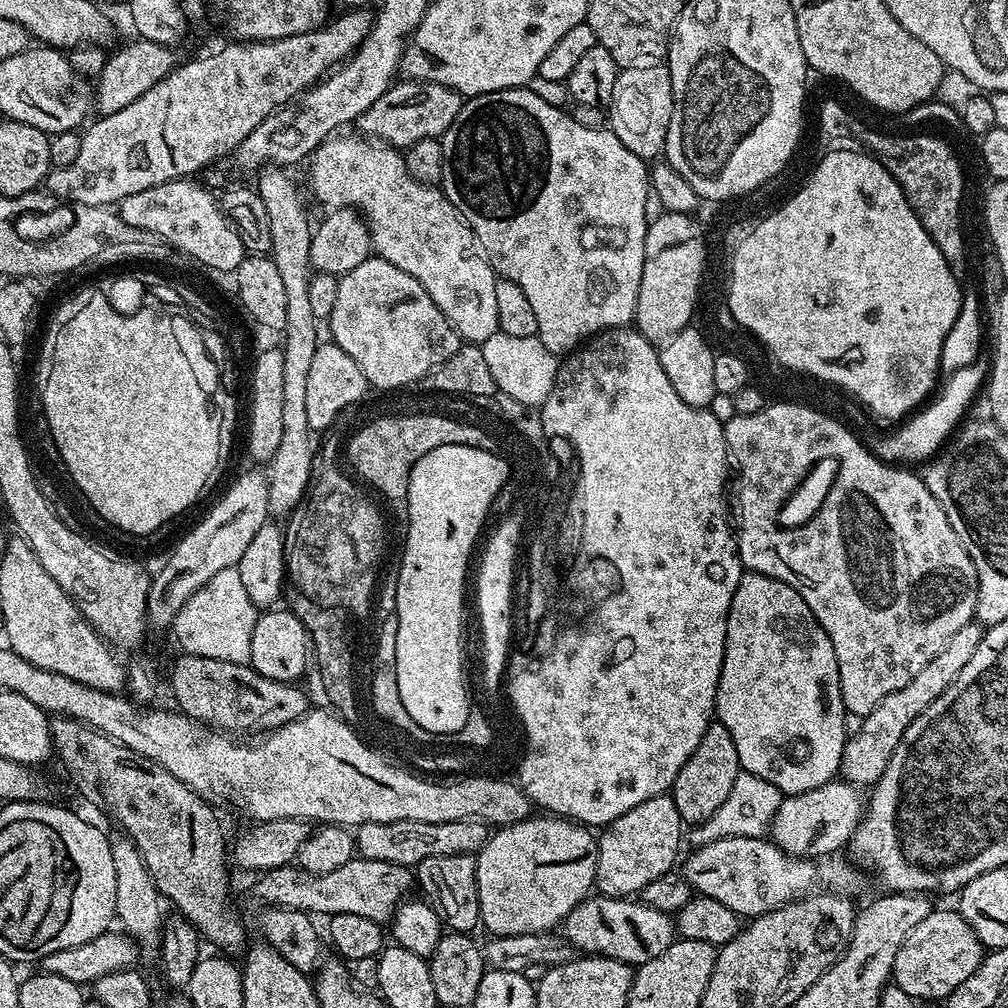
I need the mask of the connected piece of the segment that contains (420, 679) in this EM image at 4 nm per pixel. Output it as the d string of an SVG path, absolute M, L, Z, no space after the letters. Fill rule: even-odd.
M444 445L430 450L429 456L420 460L420 468L412 472L412 540L408 540L408 560L404 560L404 572L400 575L400 693L405 714L416 716L419 724L428 724L428 728L445 732L460 728L465 724L464 688L460 688L460 671L466 666L464 652L460 649L460 631L464 628L464 575L468 572L468 559L472 556L472 547L480 536L480 527L488 516L488 511L497 503L497 496L509 479L509 461L503 456L495 456L495 451L471 448L466 445Z

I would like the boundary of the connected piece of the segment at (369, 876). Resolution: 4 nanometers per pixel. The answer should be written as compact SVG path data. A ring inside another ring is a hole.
M354 858L338 870L330 870L330 874L310 874L298 866L284 864L280 868L269 868L259 879L252 892L261 900L261 905L293 908L323 918L362 914L362 918L370 918L381 926L391 921L409 895L407 892L414 888L414 872L409 865L363 858Z

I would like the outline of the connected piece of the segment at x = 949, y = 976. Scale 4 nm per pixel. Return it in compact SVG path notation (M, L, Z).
M948 908L942 909L941 912L940 909L934 910L929 916L922 918L922 922L918 922L918 926L914 926L914 930L910 930L910 934L906 934L906 938L894 958L890 976L898 987L906 990L906 994L910 994L918 1002L924 1002L924 1000L944 1002L954 990L958 990L958 986L962 986L962 982L966 982L966 978L970 978L970 974L974 974L974 970L978 970L985 955L986 949L981 944L978 934L974 934L974 930L970 930L966 918L962 918L959 911L952 909L951 912Z

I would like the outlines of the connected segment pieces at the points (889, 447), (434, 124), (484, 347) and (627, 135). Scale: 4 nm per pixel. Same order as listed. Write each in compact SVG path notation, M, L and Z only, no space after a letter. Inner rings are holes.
M979 356L974 363L956 370L947 375L946 384L939 392L916 413L913 413L906 421L903 421L898 430L890 434L882 434L878 438L868 438L867 446L880 460L895 464L911 464L931 459L951 437L951 434L961 423L960 418L969 408L979 388L985 385L990 371L990 362L987 357ZM960 420L960 421L959 421Z
M405 79L404 84L393 83L384 94L358 119L359 135L388 145L389 148L406 150L422 138L440 138L458 118L462 97L453 88L431 84L425 80Z
M497 330L479 347L486 358L490 375L494 377L497 393L510 394L510 398L518 398L518 402L533 406L539 406L548 399L550 390L556 385L558 356L542 346L539 336L516 338Z
M647 64L621 69L615 80L611 107L618 120L612 128L622 144L642 161L657 159L663 153L673 114L673 86L667 65Z

